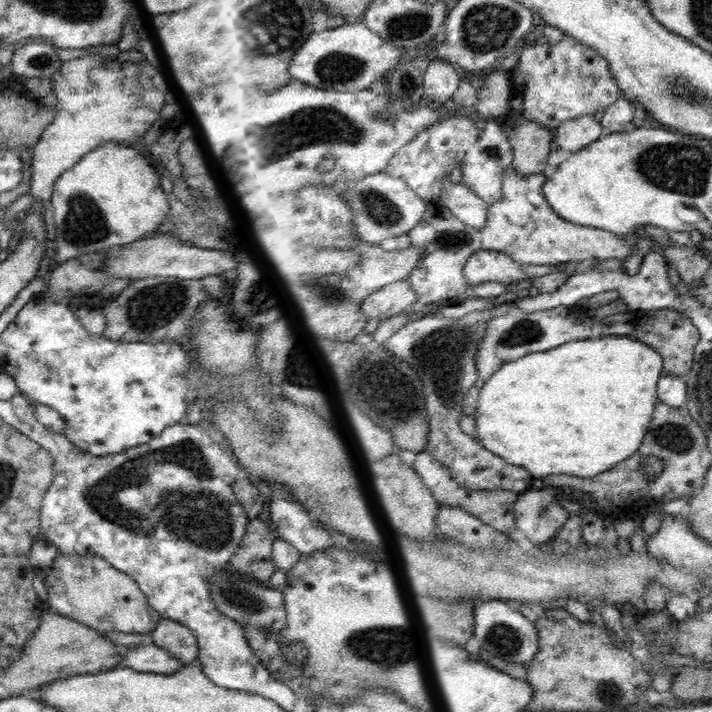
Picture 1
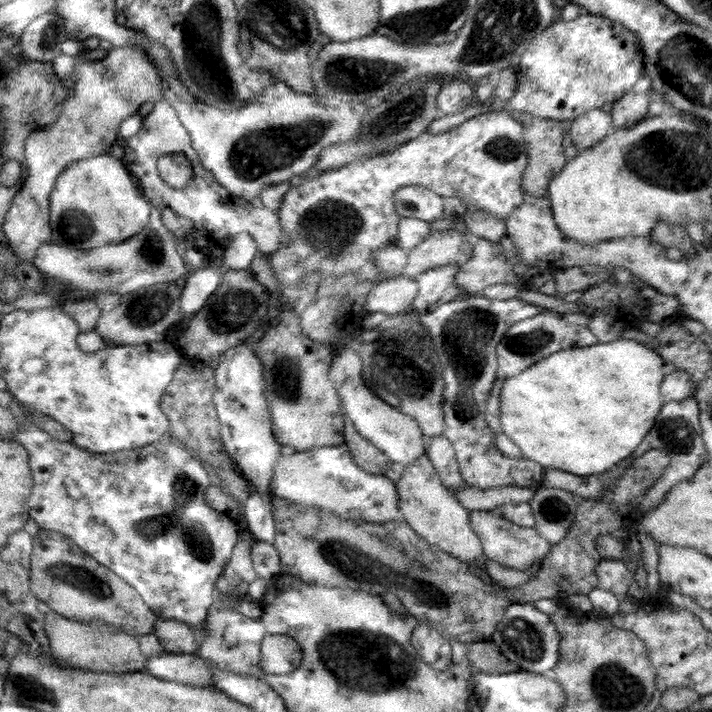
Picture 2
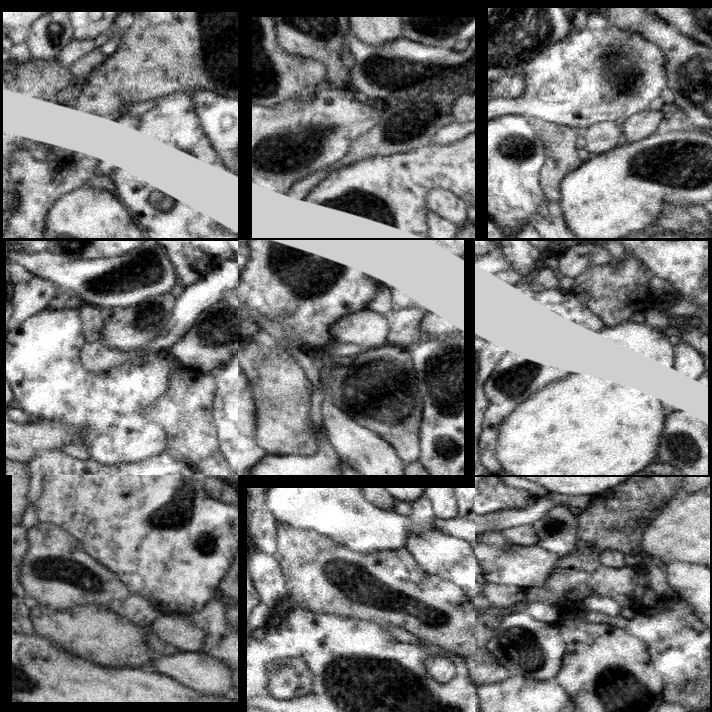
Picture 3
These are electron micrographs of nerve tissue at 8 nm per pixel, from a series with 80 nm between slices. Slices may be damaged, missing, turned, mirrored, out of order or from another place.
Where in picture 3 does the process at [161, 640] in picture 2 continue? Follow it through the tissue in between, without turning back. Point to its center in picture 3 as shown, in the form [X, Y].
[171, 629]

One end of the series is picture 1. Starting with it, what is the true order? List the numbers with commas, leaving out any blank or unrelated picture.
1, 2, 3

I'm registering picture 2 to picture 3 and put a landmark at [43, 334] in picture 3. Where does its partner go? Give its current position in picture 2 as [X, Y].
[37, 327]

